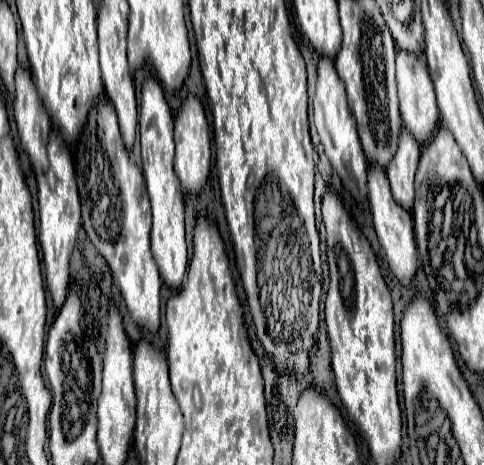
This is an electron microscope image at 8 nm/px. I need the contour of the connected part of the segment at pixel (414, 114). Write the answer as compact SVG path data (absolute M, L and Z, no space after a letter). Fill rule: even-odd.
M397 51L397 87L399 87L399 103L401 103L401 119L403 127L421 143L429 143L429 137L437 129L437 101L433 95L433 83L429 79L429 71L425 71L425 61L417 55L409 55L407 51Z

